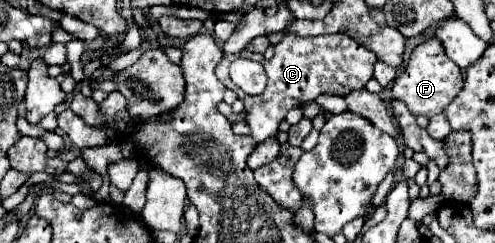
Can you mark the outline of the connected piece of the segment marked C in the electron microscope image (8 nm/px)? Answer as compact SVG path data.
M345 33L335 35L317 35L317 37L297 37L297 35L285 35L279 45L275 45L273 59L265 61L261 55L251 51L237 53L239 57L253 59L263 65L267 73L267 87L261 95L245 95L235 87L229 79L229 65L235 61L235 55L223 55L221 63L217 65L217 79L237 93L237 97L243 101L247 117L245 121L251 127L251 137L261 143L267 137L277 135L279 123L285 119L287 111L293 107L301 107L303 103L315 101L319 95L339 95L343 97L345 91L363 89L367 81L373 77L373 63L377 57L367 49L361 47L357 41L353 41Z

